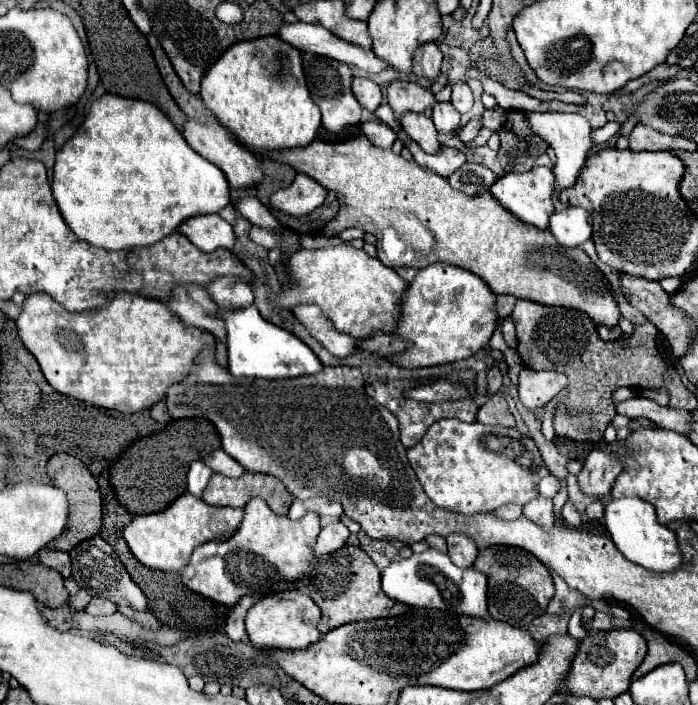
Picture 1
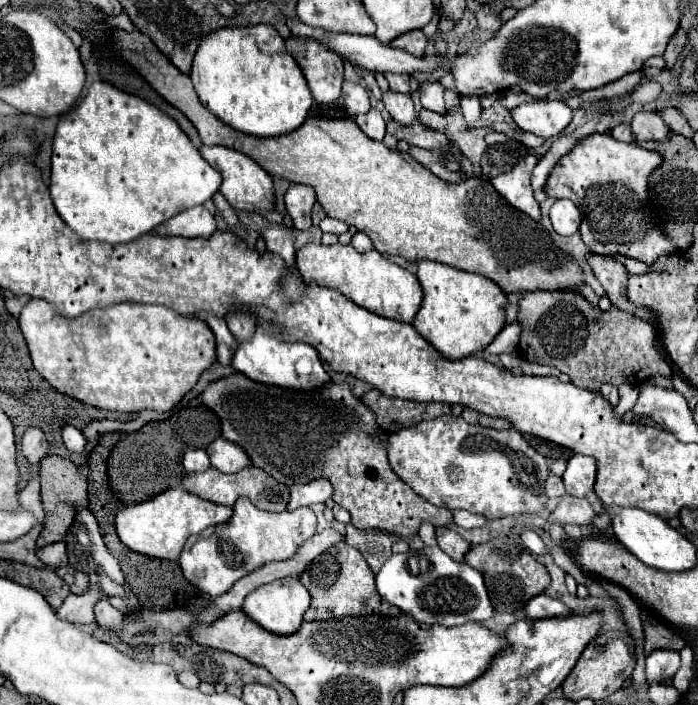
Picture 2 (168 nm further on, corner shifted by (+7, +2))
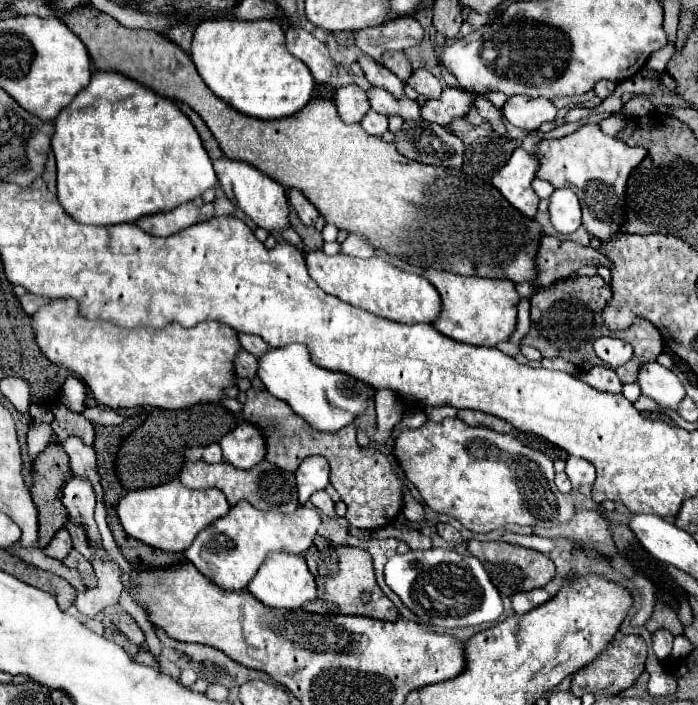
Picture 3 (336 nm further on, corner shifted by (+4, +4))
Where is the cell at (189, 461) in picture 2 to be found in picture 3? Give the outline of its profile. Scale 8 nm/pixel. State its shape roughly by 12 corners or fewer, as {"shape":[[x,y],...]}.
{"shape":[[212,443],[204,449],[202,461],[220,463],[220,445]]}

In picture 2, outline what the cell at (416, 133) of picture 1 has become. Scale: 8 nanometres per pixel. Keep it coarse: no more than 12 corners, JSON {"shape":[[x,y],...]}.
{"shape":[[383,93],[383,105],[401,125],[415,121],[409,95]]}

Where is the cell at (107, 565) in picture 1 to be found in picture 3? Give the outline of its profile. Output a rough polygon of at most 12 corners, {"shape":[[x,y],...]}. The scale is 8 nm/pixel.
{"shape":[[72,477],[62,491],[70,521],[100,543],[94,519],[96,493],[84,477]]}

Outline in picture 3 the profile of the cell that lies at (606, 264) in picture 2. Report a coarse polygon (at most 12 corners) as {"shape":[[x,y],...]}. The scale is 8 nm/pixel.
{"shape":[[548,235],[536,263],[538,285],[568,279],[584,265],[612,261],[594,247]]}

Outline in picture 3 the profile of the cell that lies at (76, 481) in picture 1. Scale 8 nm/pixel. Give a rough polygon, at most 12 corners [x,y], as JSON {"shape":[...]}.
{"shape":[[58,443],[34,461],[32,499],[44,549],[66,527],[60,491],[72,479]]}

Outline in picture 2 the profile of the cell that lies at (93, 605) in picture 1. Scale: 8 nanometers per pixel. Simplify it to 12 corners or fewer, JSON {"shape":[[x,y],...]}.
{"shape":[[107,599],[95,605],[103,629],[123,629],[125,615]]}

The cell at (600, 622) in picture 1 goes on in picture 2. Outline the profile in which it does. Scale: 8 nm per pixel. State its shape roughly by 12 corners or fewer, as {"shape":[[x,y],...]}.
{"shape":[[541,593],[523,607],[529,619],[565,617],[571,611]]}

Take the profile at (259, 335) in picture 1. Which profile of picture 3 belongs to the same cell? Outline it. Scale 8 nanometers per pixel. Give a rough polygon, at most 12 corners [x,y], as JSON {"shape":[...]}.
{"shape":[[302,343],[268,347],[258,377],[314,429],[334,433],[374,389],[314,365]]}

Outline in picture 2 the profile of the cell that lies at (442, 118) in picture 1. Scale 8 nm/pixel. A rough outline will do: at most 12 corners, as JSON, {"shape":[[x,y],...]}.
{"shape":[[439,81],[419,85],[421,105],[445,115],[443,93]]}

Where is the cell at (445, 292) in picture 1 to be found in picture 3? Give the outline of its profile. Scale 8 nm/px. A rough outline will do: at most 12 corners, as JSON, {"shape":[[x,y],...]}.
{"shape":[[432,267],[442,311],[432,327],[460,343],[496,347],[520,301],[506,279]]}

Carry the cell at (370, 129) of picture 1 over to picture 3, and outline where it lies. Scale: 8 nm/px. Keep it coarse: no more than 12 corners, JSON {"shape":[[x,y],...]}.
{"shape":[[370,109],[360,125],[380,137],[388,131],[388,117]]}

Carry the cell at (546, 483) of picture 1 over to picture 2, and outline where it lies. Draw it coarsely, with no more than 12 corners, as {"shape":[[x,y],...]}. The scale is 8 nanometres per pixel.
{"shape":[[551,475],[545,483],[549,497],[565,495],[563,479]]}

